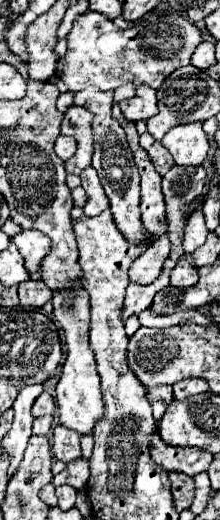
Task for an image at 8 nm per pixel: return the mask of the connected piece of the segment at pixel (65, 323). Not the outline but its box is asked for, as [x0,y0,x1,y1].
[52,285,104,433]

